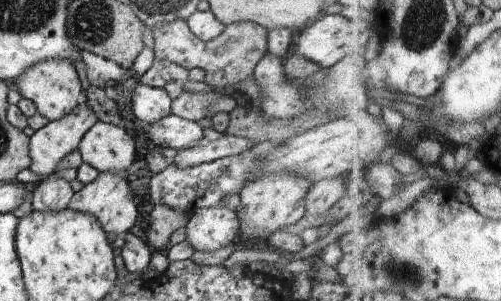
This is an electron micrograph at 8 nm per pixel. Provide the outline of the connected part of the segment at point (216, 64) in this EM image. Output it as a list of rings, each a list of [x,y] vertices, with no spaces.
[[[185,20],[157,23],[152,28],[154,39],[154,54],[156,59],[167,59],[188,70],[199,68],[207,73],[207,83],[215,92],[221,92],[228,86],[236,86],[239,82],[253,77],[253,72],[259,60],[268,53],[268,30],[258,23],[249,20],[238,21],[224,26],[221,35],[209,41],[199,39]]]

